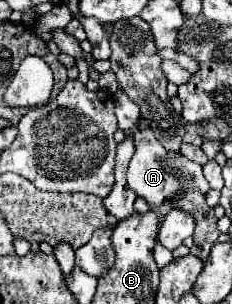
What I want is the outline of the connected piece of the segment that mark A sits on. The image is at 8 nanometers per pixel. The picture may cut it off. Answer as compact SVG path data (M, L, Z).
M150 127L134 131L134 145L136 145L136 153L126 171L126 181L128 181L128 187L136 193L136 197L146 199L148 205L160 207L160 205L172 203L182 191L186 191L190 187L198 189L202 193L210 191L210 185L202 175L202 167L198 163L186 159L184 155L174 155L174 153L166 151L160 145L160 141L154 137L154 131Z

